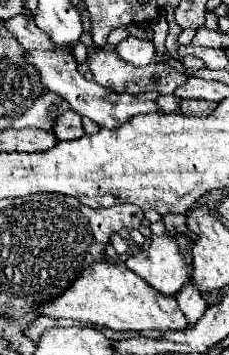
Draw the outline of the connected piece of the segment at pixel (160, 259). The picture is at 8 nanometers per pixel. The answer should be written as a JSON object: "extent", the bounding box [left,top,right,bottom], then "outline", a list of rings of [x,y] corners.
{"extent":[125,219,189,295],"outline":[[[163,219],[151,223],[149,229],[151,229],[149,247],[139,255],[129,257],[125,265],[133,273],[139,273],[139,277],[149,281],[149,285],[153,285],[159,293],[175,295],[189,279],[185,257],[181,255],[175,237],[167,233]]]}

